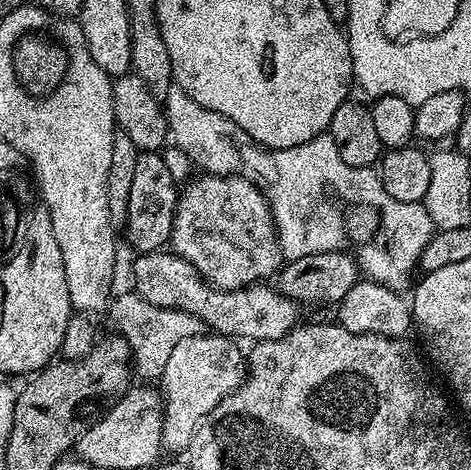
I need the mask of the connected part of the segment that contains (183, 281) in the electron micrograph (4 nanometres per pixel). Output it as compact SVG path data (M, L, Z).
M174 252L141 253L135 259L137 261L132 265L132 277L136 280L134 289L135 292L140 294L141 301L150 303L154 307L190 311L190 315L198 315L198 319L202 319L205 326L219 336L233 339L245 337L248 343L255 343L269 341L270 339L282 339L286 334L297 328L299 321L296 320L299 319L301 310L296 302L291 301L286 294L281 293L279 288L272 286L271 289L271 284L248 285L245 289L213 289L212 284L205 281L193 265Z

